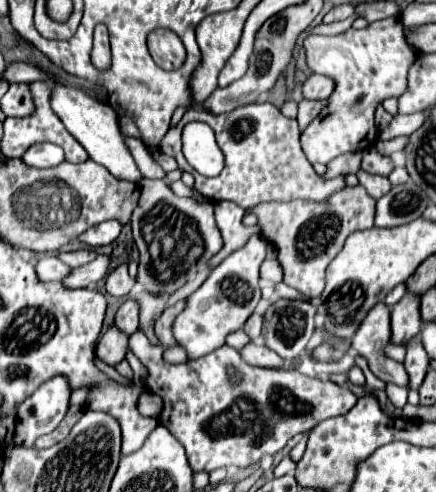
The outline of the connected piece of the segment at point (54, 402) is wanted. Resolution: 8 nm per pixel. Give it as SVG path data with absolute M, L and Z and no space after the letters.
M53 377L27 397L17 413L17 447L33 447L41 435L51 433L63 421L69 407L69 383L65 377Z

